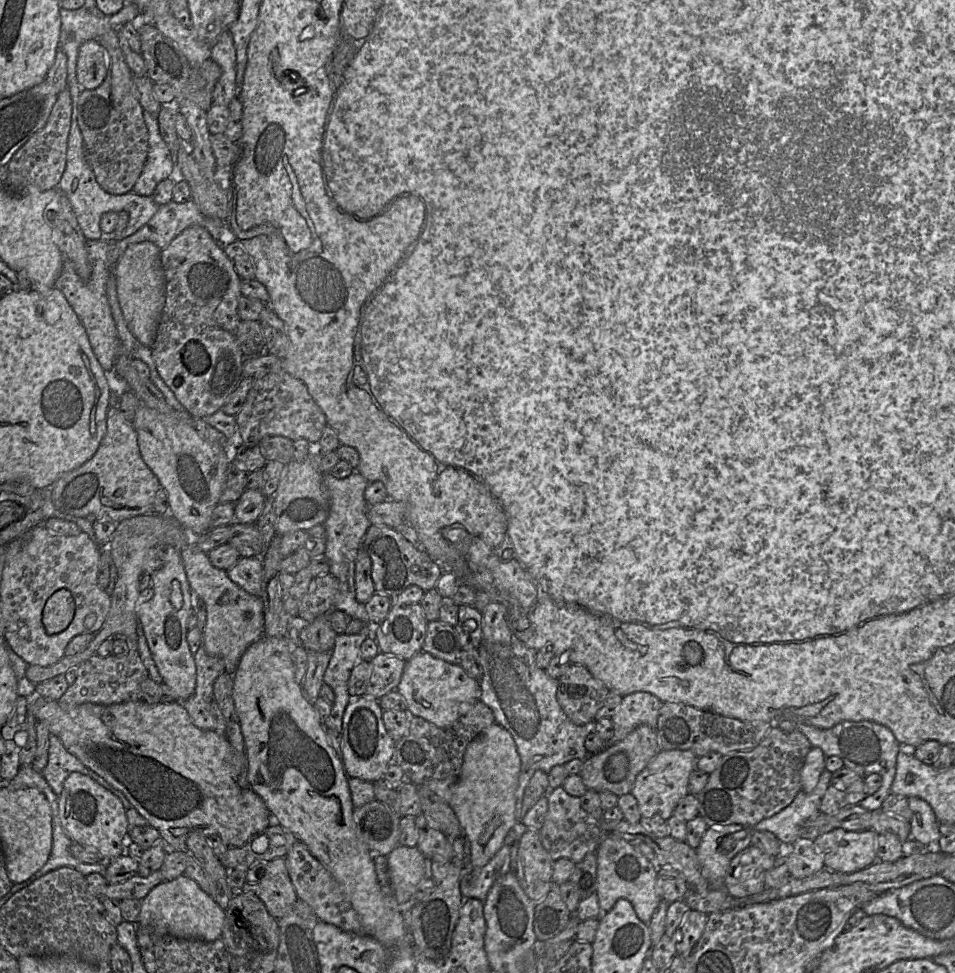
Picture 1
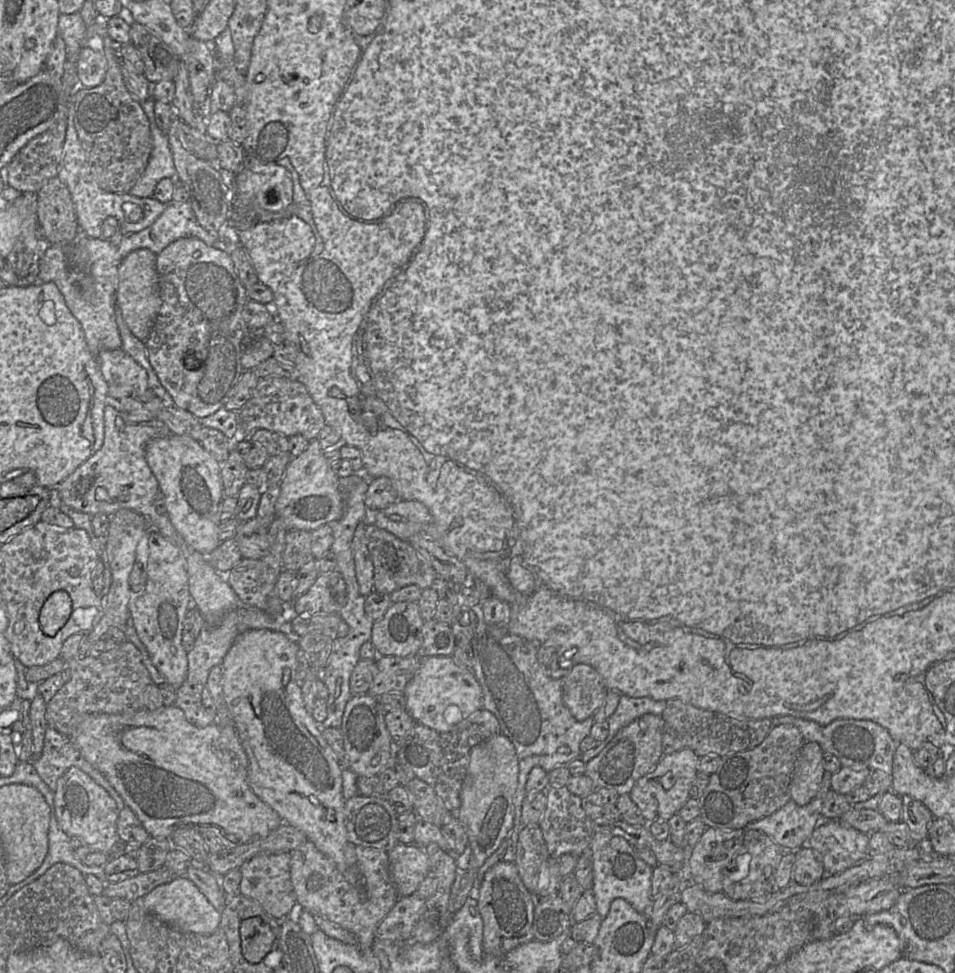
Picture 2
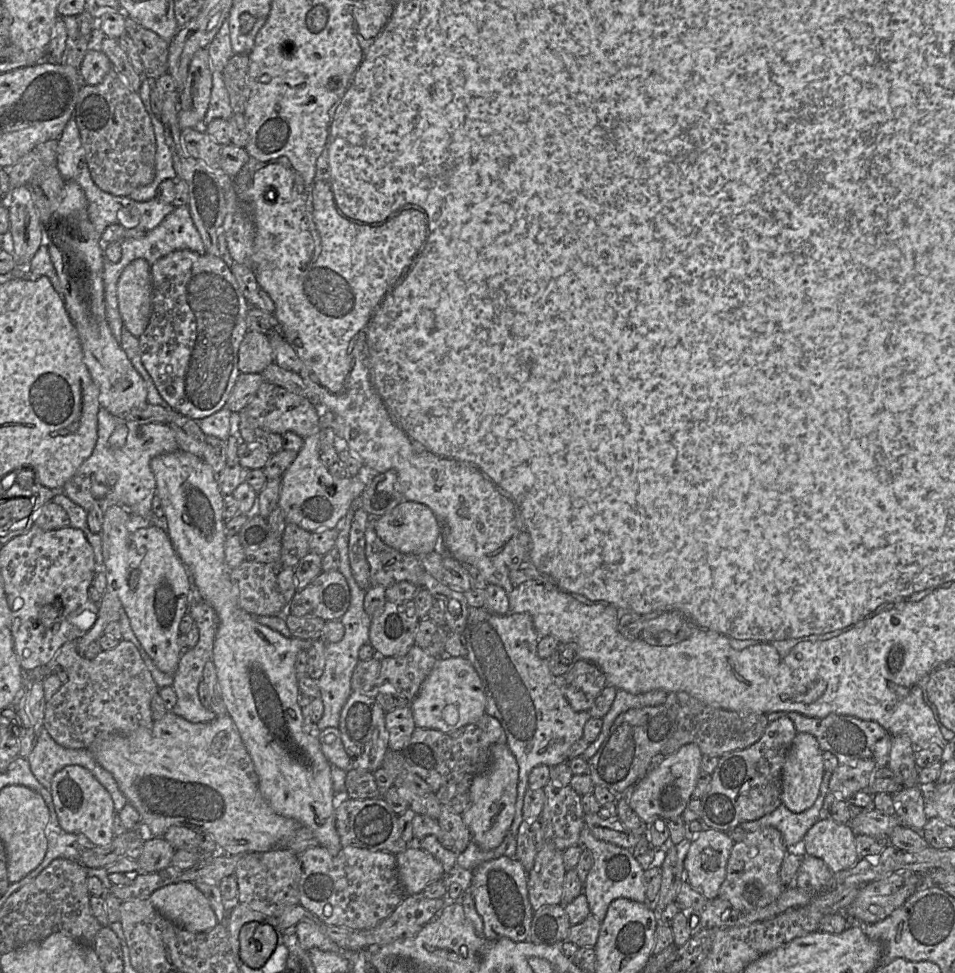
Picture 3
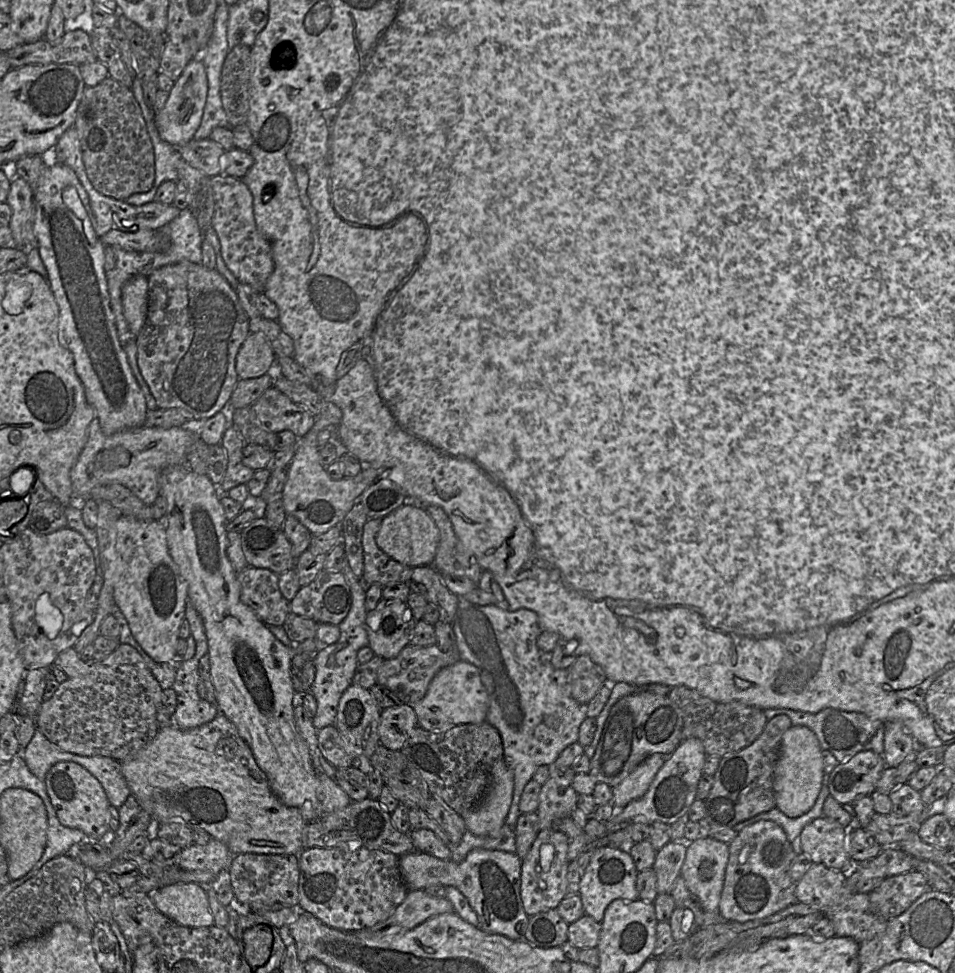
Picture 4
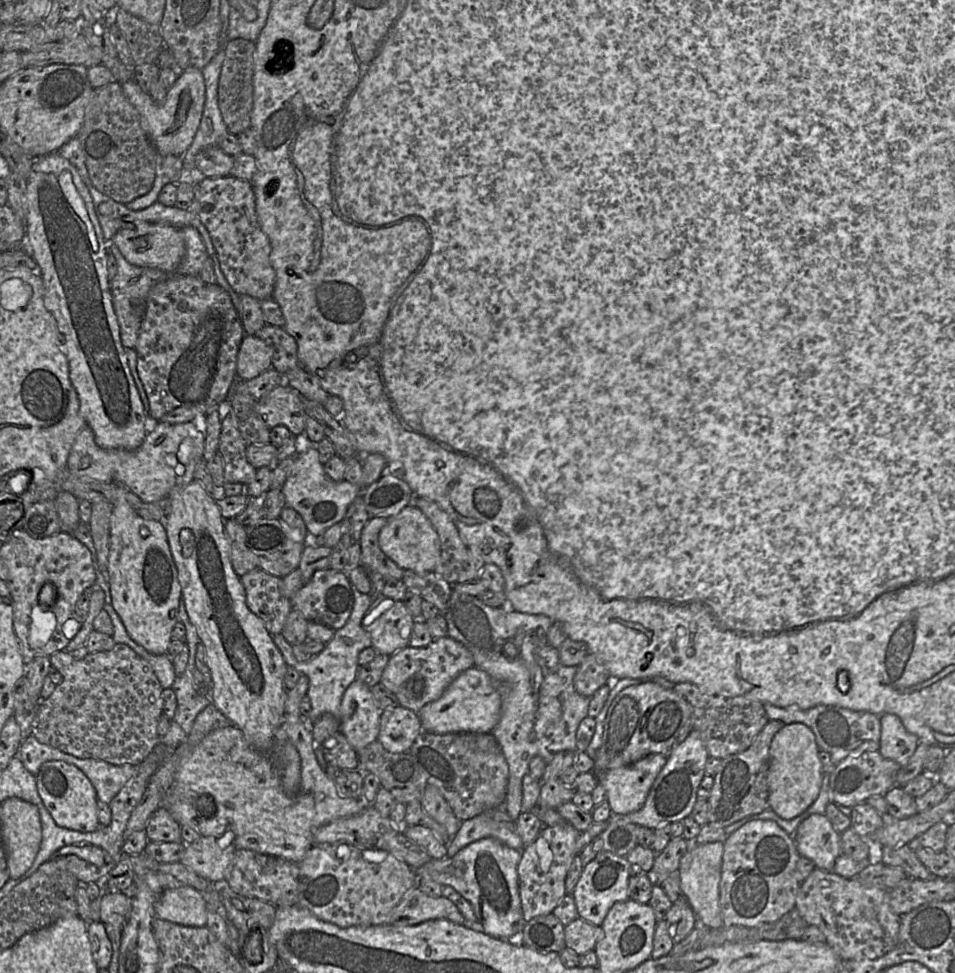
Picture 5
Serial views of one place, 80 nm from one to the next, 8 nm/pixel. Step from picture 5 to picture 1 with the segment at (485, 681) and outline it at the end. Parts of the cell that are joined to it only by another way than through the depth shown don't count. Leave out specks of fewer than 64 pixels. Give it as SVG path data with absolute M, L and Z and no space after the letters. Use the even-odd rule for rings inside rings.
M425 651L406 661L396 690L403 696L407 710L439 728L453 725L480 700L480 683L468 676L458 663L450 663Z

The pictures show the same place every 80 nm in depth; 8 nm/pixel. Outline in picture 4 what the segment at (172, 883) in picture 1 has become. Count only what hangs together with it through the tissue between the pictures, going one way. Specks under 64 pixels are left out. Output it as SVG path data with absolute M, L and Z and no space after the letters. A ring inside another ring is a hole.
M197 883L164 885L150 896L159 912L182 926L214 925L205 888Z

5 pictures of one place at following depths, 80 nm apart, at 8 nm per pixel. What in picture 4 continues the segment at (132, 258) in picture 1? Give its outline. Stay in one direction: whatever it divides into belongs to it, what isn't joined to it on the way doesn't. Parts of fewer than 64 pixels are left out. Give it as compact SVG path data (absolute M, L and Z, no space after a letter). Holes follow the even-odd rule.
M136 275L122 288L123 314L136 337L143 328L148 312L148 277Z

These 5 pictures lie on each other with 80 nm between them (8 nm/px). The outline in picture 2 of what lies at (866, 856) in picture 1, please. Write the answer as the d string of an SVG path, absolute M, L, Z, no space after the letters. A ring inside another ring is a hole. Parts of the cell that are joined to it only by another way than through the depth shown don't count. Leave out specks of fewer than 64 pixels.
M822 820L807 845L818 852L826 874L835 875L868 857L869 834L836 820Z

